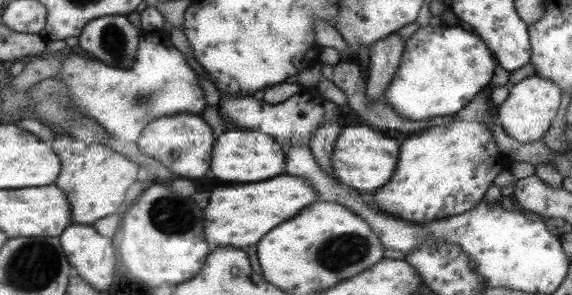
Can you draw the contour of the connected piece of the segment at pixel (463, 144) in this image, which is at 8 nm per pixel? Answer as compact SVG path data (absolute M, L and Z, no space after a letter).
M457 121L441 127L433 127L423 135L411 137L401 145L401 163L397 163L397 175L384 187L375 192L375 203L394 217L415 224L459 215L474 210L483 200L485 191L501 171L510 171L511 159L493 139L491 125L485 121Z

